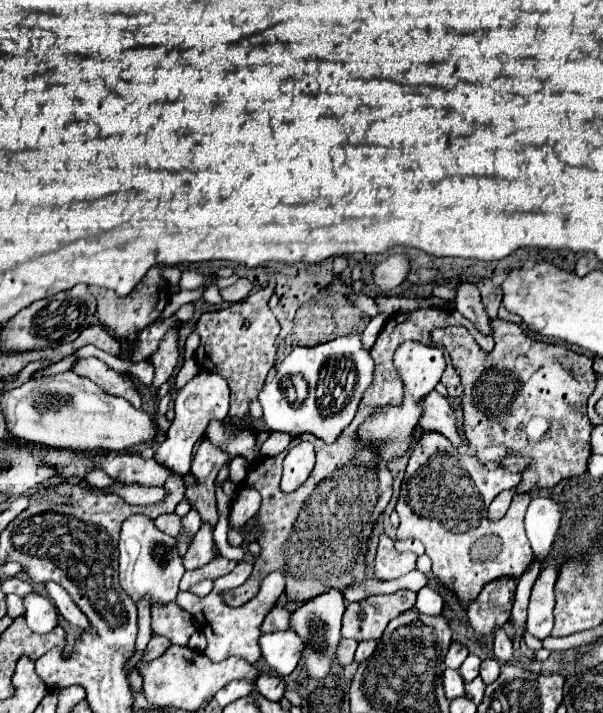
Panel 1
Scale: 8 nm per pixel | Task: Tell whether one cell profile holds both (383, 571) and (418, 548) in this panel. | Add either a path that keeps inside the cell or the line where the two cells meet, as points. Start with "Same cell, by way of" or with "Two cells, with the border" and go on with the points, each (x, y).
Two cells, with the border (395, 541), (395, 549), (399, 551), (399, 553), (413, 553), (414, 555), (417, 555), (417, 557)

